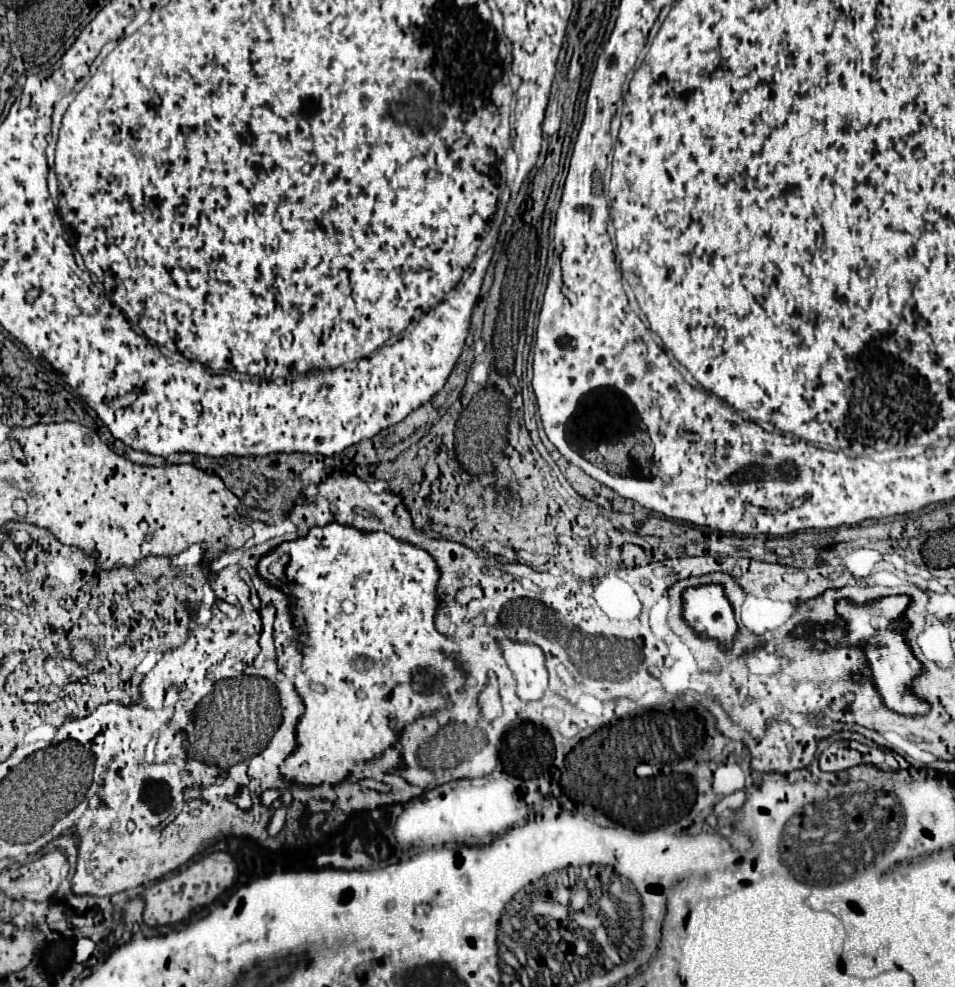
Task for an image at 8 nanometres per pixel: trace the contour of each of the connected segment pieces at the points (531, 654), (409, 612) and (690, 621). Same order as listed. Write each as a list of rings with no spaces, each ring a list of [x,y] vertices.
[[[496,638],[506,654],[508,666],[518,680],[518,690],[548,690],[548,672],[544,668],[544,654],[532,644],[514,644],[506,638]]]
[[[330,522],[326,526],[314,526],[314,528],[308,530],[306,536],[296,538],[292,542],[282,542],[280,546],[276,546],[268,554],[264,554],[258,560],[260,576],[268,576],[266,574],[268,564],[272,564],[274,560],[278,560],[282,556],[290,556],[290,562],[284,568],[286,584],[280,586],[280,584],[274,584],[274,580],[268,580],[268,582],[294,600],[292,606],[290,606],[290,612],[292,612],[292,624],[298,630],[296,642],[298,642],[298,650],[300,650],[302,662],[304,662],[304,672],[302,672],[302,676],[294,678],[294,688],[298,690],[298,696],[304,702],[304,712],[302,712],[302,716],[298,718],[298,724],[296,724],[296,748],[288,754],[288,758],[284,760],[284,764],[278,770],[280,770],[280,776],[286,782],[292,782],[292,784],[334,786],[334,784],[346,780],[354,770],[362,768],[366,762],[372,762],[374,758],[382,756],[384,750],[388,750],[388,746],[390,746],[390,738],[398,738],[406,726],[410,726],[412,722],[416,722],[422,716],[434,716],[436,712],[450,708],[452,698],[448,694],[446,682],[454,678],[456,690],[464,690],[468,686],[468,674],[460,666],[456,654],[454,652],[448,654],[450,640],[436,630],[434,618],[440,610],[440,598],[438,598],[438,592],[436,592],[440,570],[438,570],[438,564],[434,562],[434,558],[430,558],[430,554],[426,554],[426,550],[422,550],[414,544],[399,541],[386,532],[364,532],[364,530],[358,530],[354,526],[342,526],[338,522]]]
[[[700,584],[700,586],[686,588],[682,592],[682,616],[684,616],[684,622],[702,640],[716,640],[720,648],[732,648],[734,636],[738,634],[738,626],[736,626],[732,604],[722,584]]]

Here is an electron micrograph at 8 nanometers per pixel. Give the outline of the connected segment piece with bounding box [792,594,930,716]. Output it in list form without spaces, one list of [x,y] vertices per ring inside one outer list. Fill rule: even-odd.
[[[906,594],[898,596],[882,596],[878,600],[866,602],[866,604],[856,604],[848,598],[842,598],[836,602],[836,614],[844,620],[844,626],[834,624],[834,622],[824,622],[824,624],[806,624],[806,626],[796,626],[792,630],[792,636],[796,638],[812,638],[812,640],[822,640],[826,646],[862,646],[866,664],[870,670],[870,678],[874,682],[874,690],[880,694],[884,706],[896,714],[902,716],[922,716],[930,712],[930,704],[922,698],[918,698],[912,690],[912,682],[922,674],[924,664],[912,654],[912,648],[906,640],[908,632],[908,622],[904,618],[908,606],[912,604],[912,598]],[[872,616],[884,616],[888,620],[886,628],[874,628],[870,624]]]

